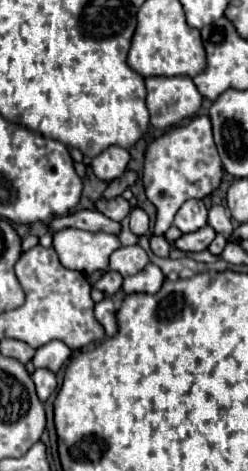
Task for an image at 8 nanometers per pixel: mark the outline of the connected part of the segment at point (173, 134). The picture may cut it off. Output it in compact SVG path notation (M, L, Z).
M205 115L195 117L193 121L189 121L189 125L171 129L163 137L155 139L147 147L145 169L143 169L143 185L147 199L157 207L155 235L163 235L169 229L177 209L187 199L203 199L205 195L211 195L219 187L221 175L223 175L223 165L217 147L213 143L209 117Z

